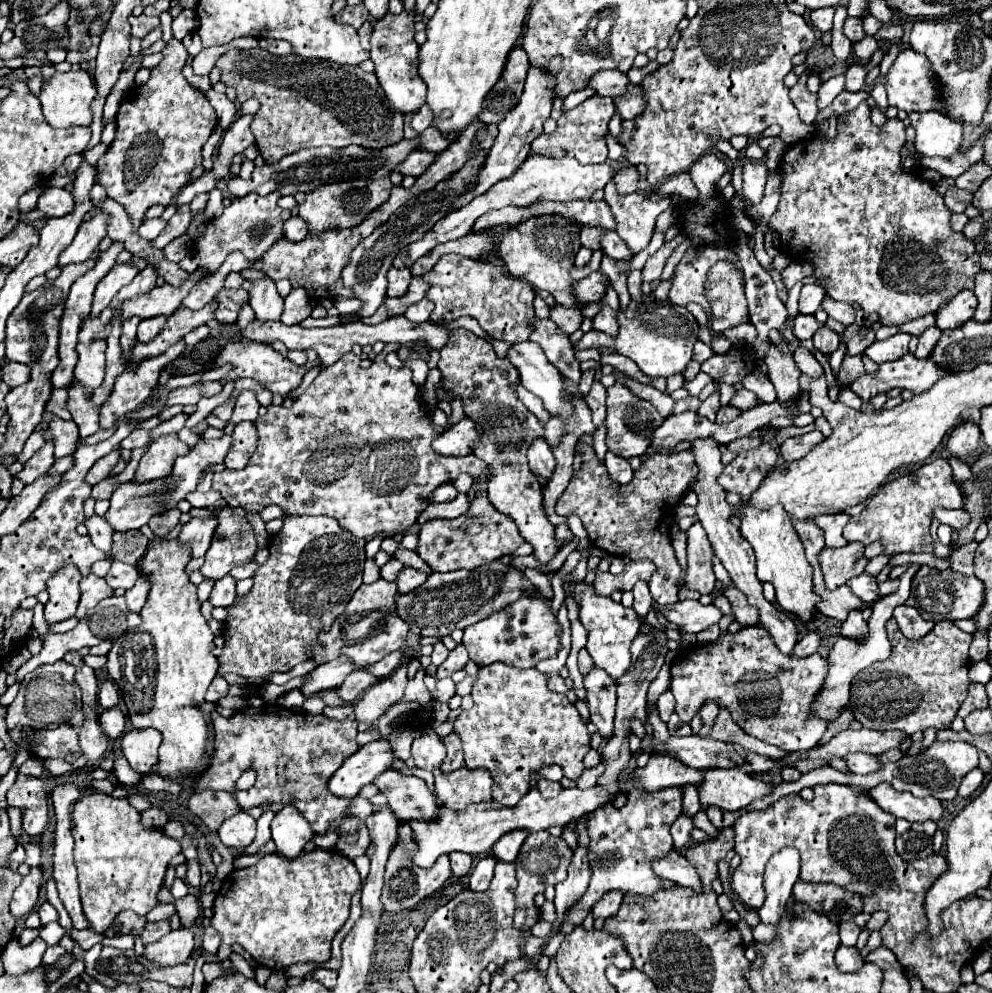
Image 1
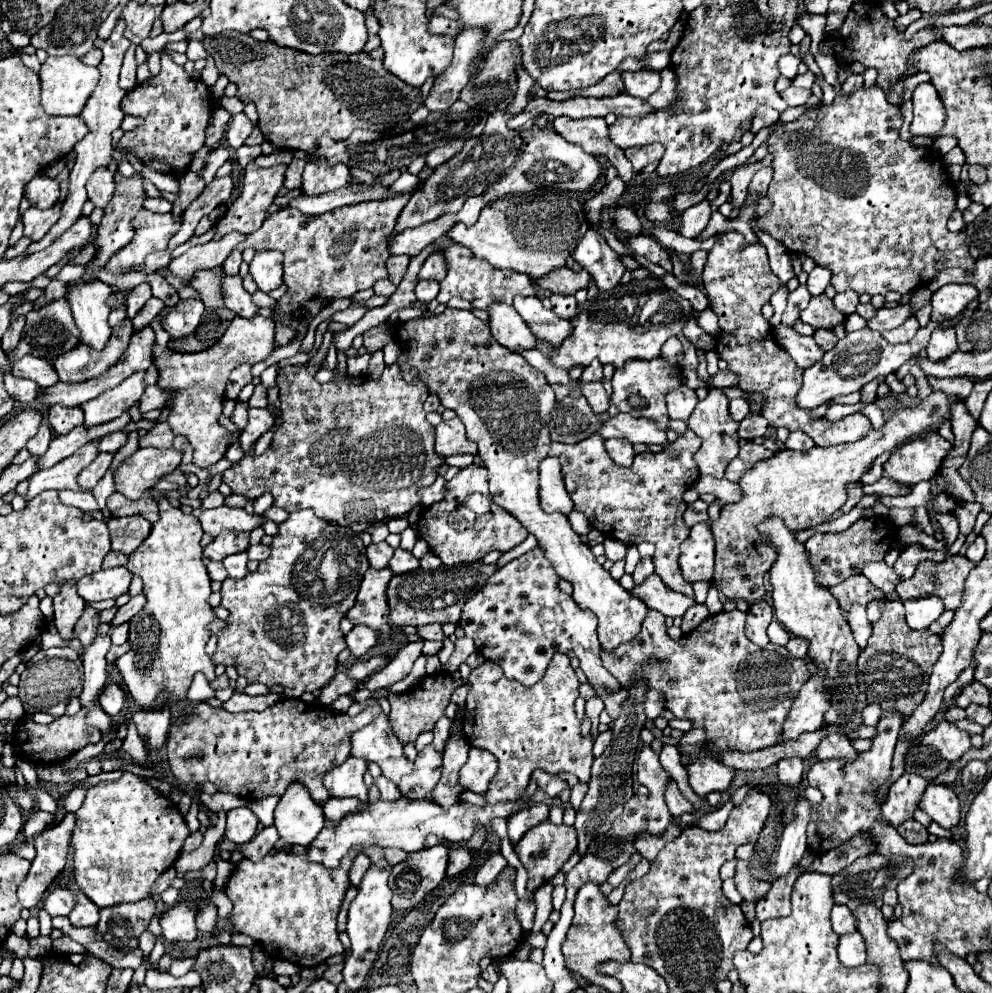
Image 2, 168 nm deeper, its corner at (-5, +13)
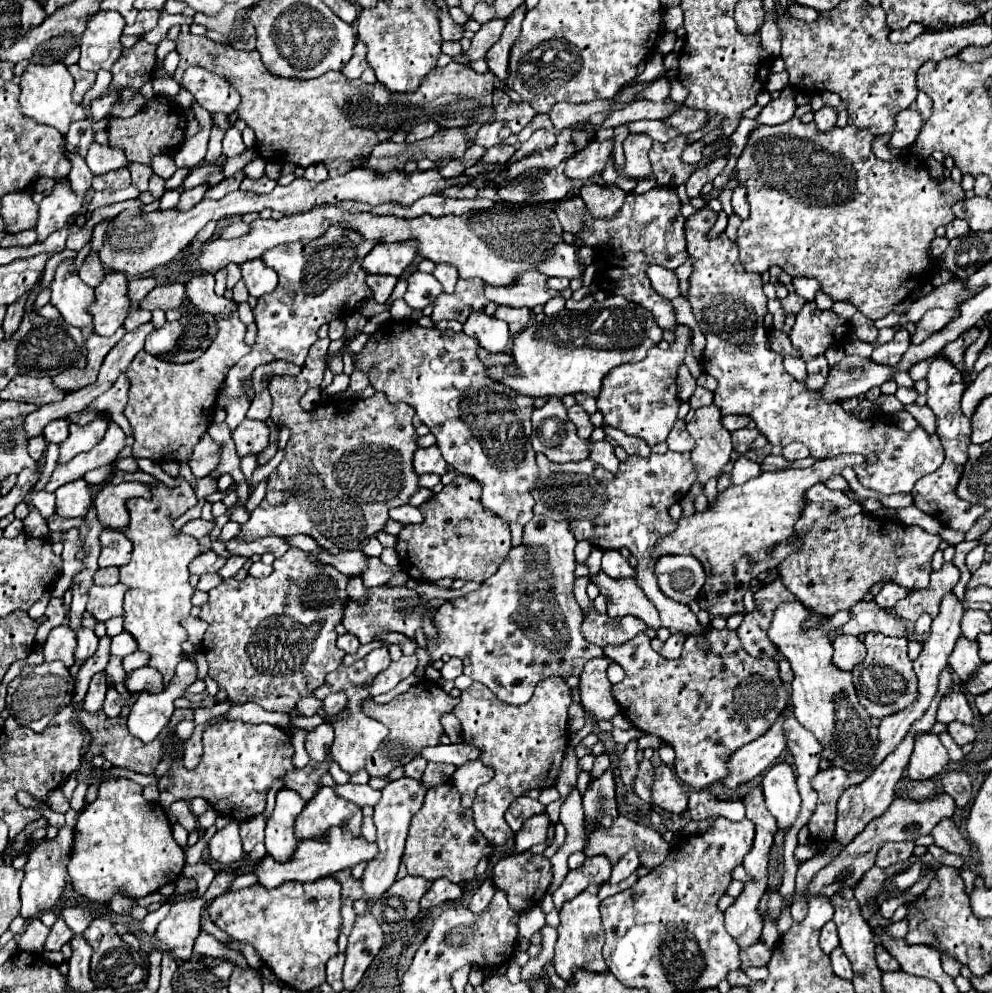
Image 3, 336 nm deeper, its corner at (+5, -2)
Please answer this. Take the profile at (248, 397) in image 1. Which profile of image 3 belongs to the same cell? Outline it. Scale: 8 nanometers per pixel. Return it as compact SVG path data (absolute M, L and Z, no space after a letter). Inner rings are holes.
M264 389L262 393L254 395L254 399L252 399L252 403L250 403L250 409L248 409L246 417L248 417L248 419L266 421L268 415L270 415L270 407L272 407L272 399L270 399L268 389Z

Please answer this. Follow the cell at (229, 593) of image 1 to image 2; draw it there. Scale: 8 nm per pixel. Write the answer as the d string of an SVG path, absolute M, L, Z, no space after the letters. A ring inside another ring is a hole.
M246 550L240 552L240 554L232 554L232 556L226 556L224 560L224 566L226 566L226 572L228 572L228 578L244 578L246 576L246 562L248 562L248 554Z

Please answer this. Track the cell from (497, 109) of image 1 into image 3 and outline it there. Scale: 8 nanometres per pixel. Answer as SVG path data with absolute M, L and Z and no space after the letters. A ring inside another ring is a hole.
M186 33L186 35L180 35L180 37L178 37L178 41L176 41L176 51L180 53L180 63L178 63L178 67L176 67L174 79L180 85L180 92L173 101L176 105L180 105L182 109L188 109L191 105L193 95L182 87L182 75L188 65L200 65L200 67L204 67L204 69L208 69L208 71L212 71L212 73L216 73L216 75L222 75L222 77L228 79L230 85L236 87L236 91L240 93L242 101L240 101L240 105L238 105L238 109L236 109L236 115L238 115L238 119L242 119L248 127L254 129L254 133L256 133L256 153L258 153L264 161L268 161L268 163L278 163L278 165L294 163L294 165L298 165L298 167L302 167L302 169L306 169L306 167L310 167L310 165L316 165L316 163L324 163L326 169L328 169L328 173L330 173L330 177L336 177L336 175L342 175L342 173L346 173L348 169L352 169L352 167L356 165L356 159L358 159L360 155L368 155L368 151L370 151L376 143L388 141L396 131L400 131L400 129L402 129L402 131L410 131L416 123L430 119L430 113L432 113L432 111L434 111L434 115L438 115L438 125L440 125L440 127L468 127L468 125L472 125L472 123L480 123L480 125L482 125L482 123L488 123L488 121L494 117L494 105L492 105L494 73L492 73L492 71L476 73L472 67L460 65L460 63L456 63L456 61L454 61L454 63L448 63L444 69L438 69L438 67L436 67L434 71L430 71L430 75L426 75L426 79L422 81L422 87L420 87L416 93L390 93L390 91L386 91L386 87L382 87L382 83L368 85L368 83L364 83L362 79L348 79L348 77L346 77L344 73L340 73L340 71L328 71L326 75L320 75L320 77L316 77L316 79L286 79L286 77L280 77L280 75L272 75L272 73L264 67L264 63L260 61L258 51L238 51L238 49L234 49L232 45L222 45L220 51L216 53L216 45L220 45L220 43L214 43L214 41L210 41L208 37L204 37L204 35Z

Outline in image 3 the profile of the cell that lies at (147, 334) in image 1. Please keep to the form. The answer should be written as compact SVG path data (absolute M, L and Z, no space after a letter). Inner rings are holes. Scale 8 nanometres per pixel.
M138 309L138 311L130 311L128 313L128 319L124 321L124 329L126 331L134 331L136 327L144 325L144 323L150 323L152 319L152 313L150 311L144 311L144 309Z

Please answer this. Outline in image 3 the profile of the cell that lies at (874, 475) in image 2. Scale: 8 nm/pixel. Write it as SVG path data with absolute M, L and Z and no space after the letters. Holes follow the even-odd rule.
M906 405L904 407L908 413L912 413L916 417L916 421L928 431L928 433L936 433L936 419L934 413L930 411L930 407L920 407L920 405Z

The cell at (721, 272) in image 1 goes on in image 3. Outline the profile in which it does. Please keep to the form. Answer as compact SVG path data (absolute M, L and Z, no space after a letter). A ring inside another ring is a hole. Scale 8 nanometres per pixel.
M708 207L686 219L686 243L694 261L688 295L692 313L706 337L702 367L718 381L714 405L722 415L734 413L754 419L770 445L786 447L794 441L804 443L814 459L826 459L838 453L868 455L874 451L878 455L876 465L856 467L858 481L882 495L910 493L920 477L934 473L944 461L938 435L928 435L922 427L906 433L882 413L868 419L856 419L852 413L846 413L840 403L814 403L810 391L786 373L782 357L770 351L768 331L762 325L764 315L768 313L768 299L760 275L744 271L744 265L738 259L738 245L724 233L716 239L704 237L714 221L716 213ZM690 235L694 237L690 239Z

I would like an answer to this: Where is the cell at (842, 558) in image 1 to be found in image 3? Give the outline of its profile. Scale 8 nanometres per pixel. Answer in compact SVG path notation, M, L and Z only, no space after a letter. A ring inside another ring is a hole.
M810 503L804 513L802 521L798 523L798 531L804 535L804 545L798 553L788 555L782 561L782 571L780 579L782 583L792 591L792 595L804 603L810 611L818 615L834 615L840 609L850 609L854 603L858 603L866 591L882 581L892 577L894 583L906 587L906 589L922 589L928 587L928 577L930 577L930 561L934 555L934 547L938 549L940 545L940 535L932 535L924 531L922 527L908 527L902 523L896 523L890 517L866 517L866 515L854 515L854 517L834 517L832 515L832 505L816 505Z

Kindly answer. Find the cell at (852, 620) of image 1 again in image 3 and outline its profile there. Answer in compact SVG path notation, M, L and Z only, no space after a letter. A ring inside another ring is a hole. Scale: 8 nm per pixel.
M836 635L832 645L834 645L834 665L842 667L844 671L852 671L852 667L858 665L866 655L864 643L854 635Z

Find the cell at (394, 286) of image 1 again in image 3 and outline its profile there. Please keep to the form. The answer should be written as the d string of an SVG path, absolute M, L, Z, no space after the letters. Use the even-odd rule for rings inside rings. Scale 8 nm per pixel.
M368 275L368 279L366 279L366 283L370 285L370 289L374 293L374 299L378 303L386 303L388 301L388 297L392 295L392 289L394 289L396 281L398 279L392 277L392 275Z

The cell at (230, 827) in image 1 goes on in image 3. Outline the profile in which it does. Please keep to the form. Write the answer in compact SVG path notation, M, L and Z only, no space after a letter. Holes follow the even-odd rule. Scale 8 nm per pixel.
M232 821L224 829L216 831L216 835L208 843L208 851L216 863L230 865L230 863L238 861L244 853L240 833L238 833L238 823Z

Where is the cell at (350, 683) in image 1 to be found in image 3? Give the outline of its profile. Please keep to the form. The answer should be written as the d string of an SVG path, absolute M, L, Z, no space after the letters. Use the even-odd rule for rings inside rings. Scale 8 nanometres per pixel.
M306 697L306 699L302 699L302 701L298 703L296 713L310 717L310 715L314 715L320 707L322 707L322 701L320 701L320 699L316 699L316 697Z

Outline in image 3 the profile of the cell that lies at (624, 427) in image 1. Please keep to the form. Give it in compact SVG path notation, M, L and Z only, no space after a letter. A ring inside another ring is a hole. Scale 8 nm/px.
M678 325L676 329L676 341L670 345L670 349L662 351L660 347L652 347L644 361L622 365L610 371L602 383L602 391L598 395L598 409L604 415L604 423L622 429L626 435L634 435L644 439L650 447L662 443L670 427L676 421L678 415L678 387L676 387L676 369L682 363L682 355L690 343L690 327Z

